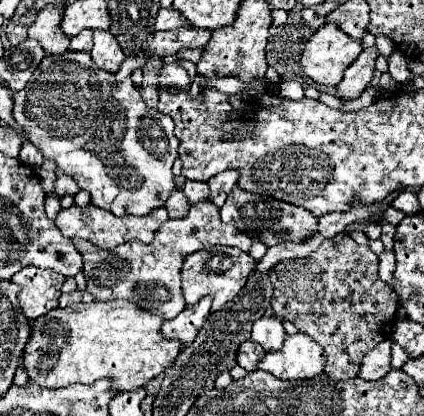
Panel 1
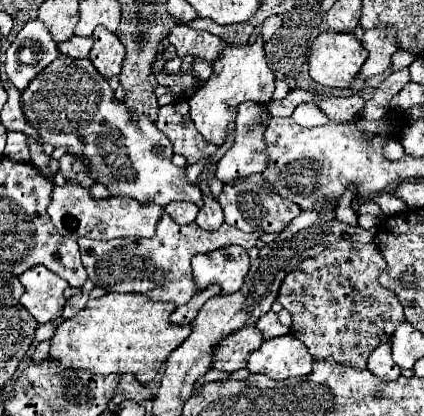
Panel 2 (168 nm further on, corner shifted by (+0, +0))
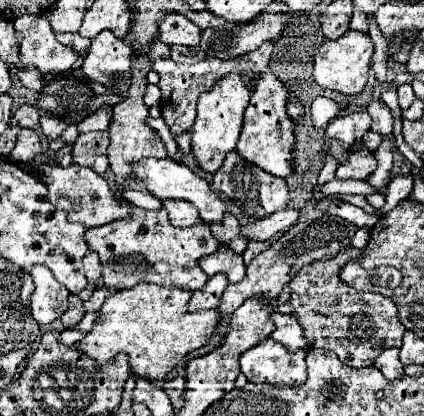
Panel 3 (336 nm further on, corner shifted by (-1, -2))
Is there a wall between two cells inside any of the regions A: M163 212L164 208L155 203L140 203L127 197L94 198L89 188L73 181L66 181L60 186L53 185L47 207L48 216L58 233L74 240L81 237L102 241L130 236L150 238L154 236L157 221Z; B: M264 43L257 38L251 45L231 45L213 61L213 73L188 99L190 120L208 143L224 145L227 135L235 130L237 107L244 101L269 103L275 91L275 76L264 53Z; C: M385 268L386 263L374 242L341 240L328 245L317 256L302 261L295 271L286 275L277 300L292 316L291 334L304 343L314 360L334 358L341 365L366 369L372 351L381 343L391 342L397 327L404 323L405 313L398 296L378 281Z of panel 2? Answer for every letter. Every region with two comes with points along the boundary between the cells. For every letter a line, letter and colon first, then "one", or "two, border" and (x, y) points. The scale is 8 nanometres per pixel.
A: one
B: one
C: one

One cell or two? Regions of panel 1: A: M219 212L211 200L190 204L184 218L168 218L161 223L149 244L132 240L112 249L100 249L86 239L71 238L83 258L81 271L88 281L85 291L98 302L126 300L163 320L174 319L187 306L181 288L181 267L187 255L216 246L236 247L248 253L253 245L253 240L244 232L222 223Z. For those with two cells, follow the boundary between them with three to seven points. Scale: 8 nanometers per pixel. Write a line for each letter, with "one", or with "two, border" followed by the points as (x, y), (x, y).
A: one

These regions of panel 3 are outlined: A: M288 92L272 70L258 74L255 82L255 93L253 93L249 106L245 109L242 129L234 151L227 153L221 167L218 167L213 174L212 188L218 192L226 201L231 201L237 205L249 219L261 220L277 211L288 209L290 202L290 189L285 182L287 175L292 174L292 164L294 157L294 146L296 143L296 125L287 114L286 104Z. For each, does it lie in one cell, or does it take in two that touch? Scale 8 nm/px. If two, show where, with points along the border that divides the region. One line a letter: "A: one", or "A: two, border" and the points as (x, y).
A: two, border (233, 152), (258, 168), (284, 178)

